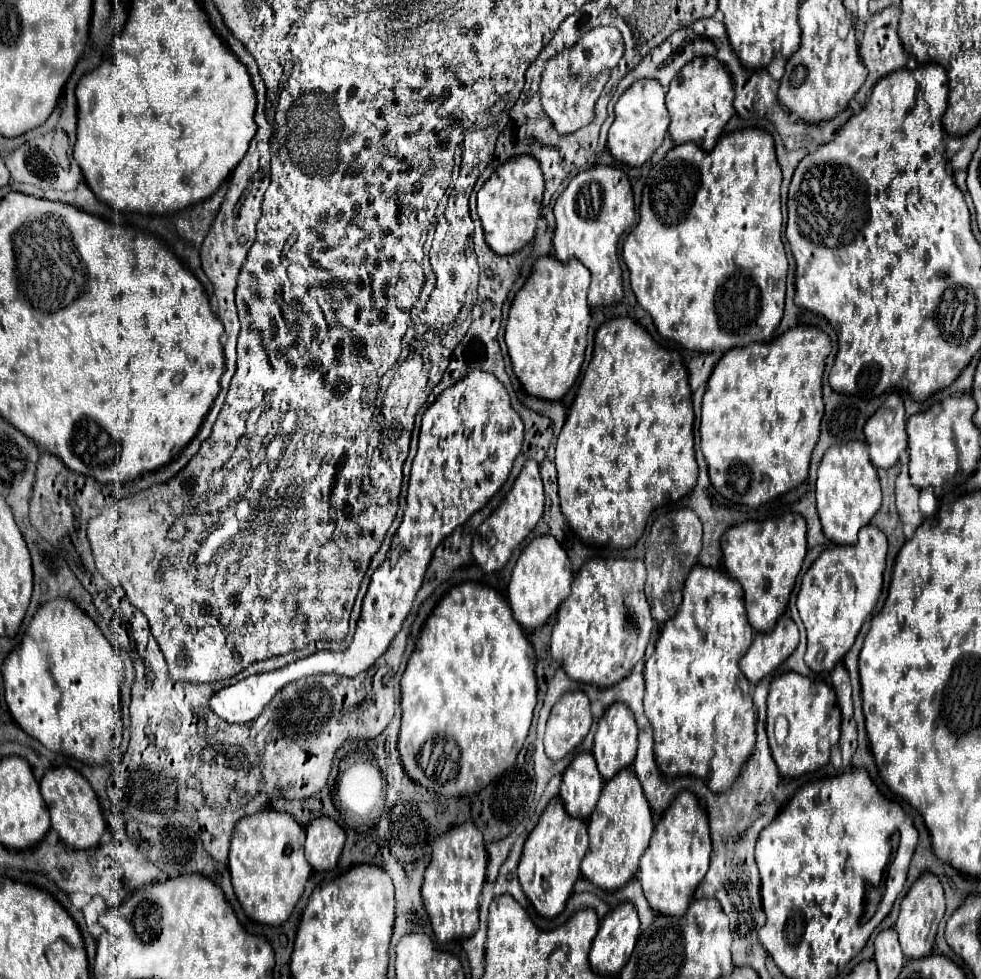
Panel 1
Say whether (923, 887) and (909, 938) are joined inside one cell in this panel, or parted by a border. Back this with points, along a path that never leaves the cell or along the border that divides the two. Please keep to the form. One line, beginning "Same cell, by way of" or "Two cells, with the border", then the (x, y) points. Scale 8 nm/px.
Same cell, by way of (916, 915)

